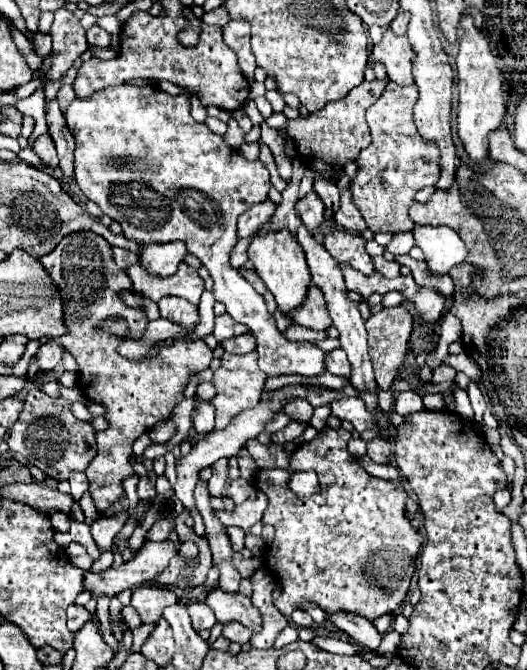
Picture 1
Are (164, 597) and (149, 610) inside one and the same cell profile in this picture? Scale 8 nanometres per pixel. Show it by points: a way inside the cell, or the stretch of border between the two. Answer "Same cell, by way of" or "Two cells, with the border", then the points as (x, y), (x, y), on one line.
Same cell, by way of (156, 604)

